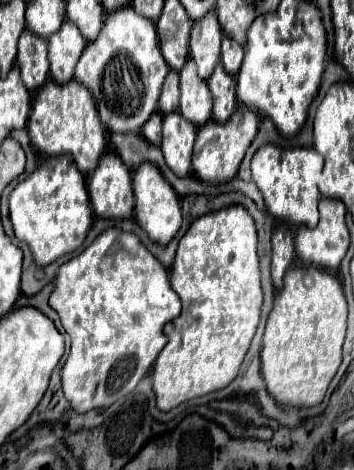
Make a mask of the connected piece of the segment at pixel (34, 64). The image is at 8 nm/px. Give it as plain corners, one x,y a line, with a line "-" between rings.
25,30
19,38
17,66
21,72
21,80
29,92
39,90
49,76
49,60
47,60
47,40
35,36

